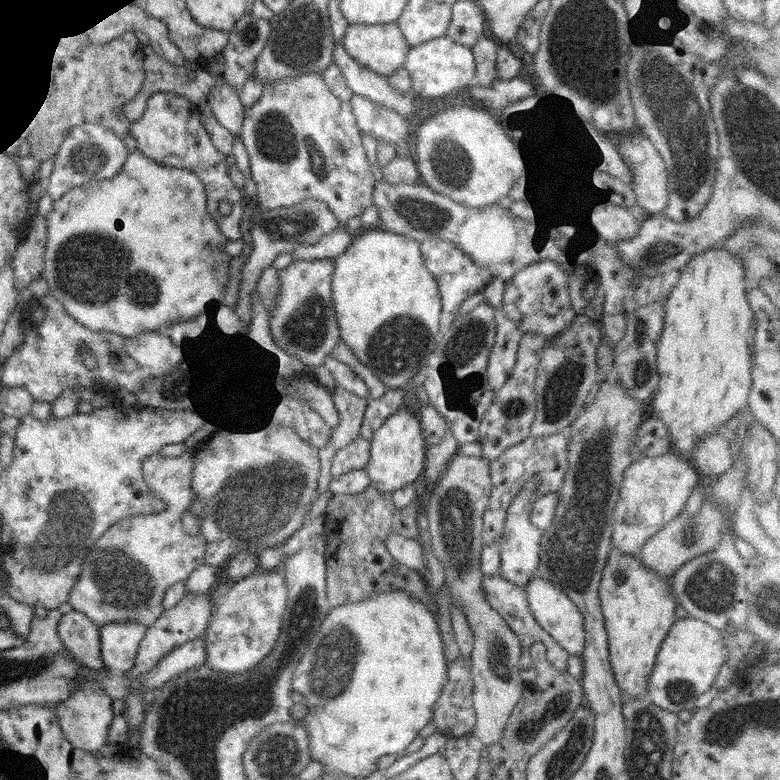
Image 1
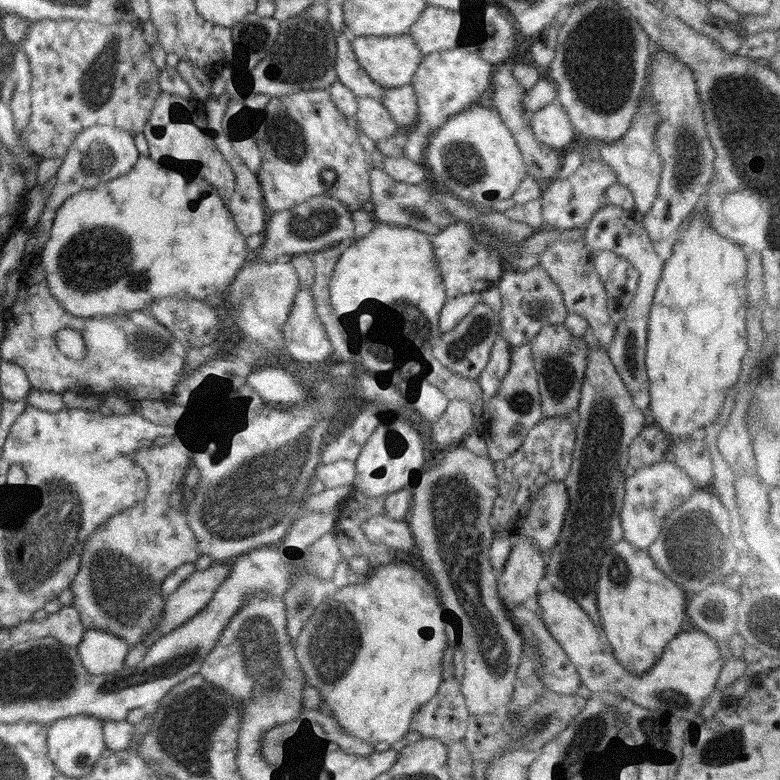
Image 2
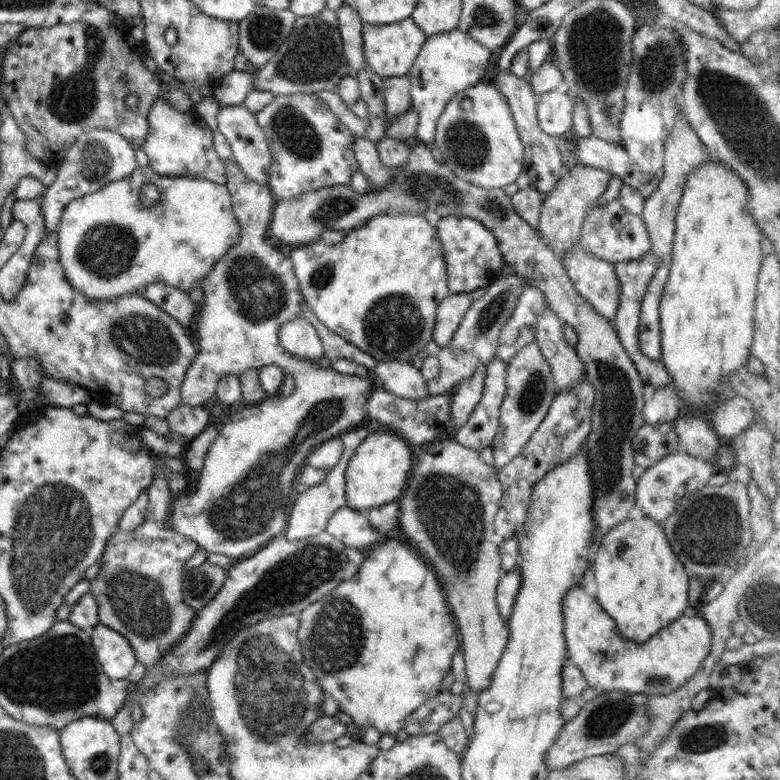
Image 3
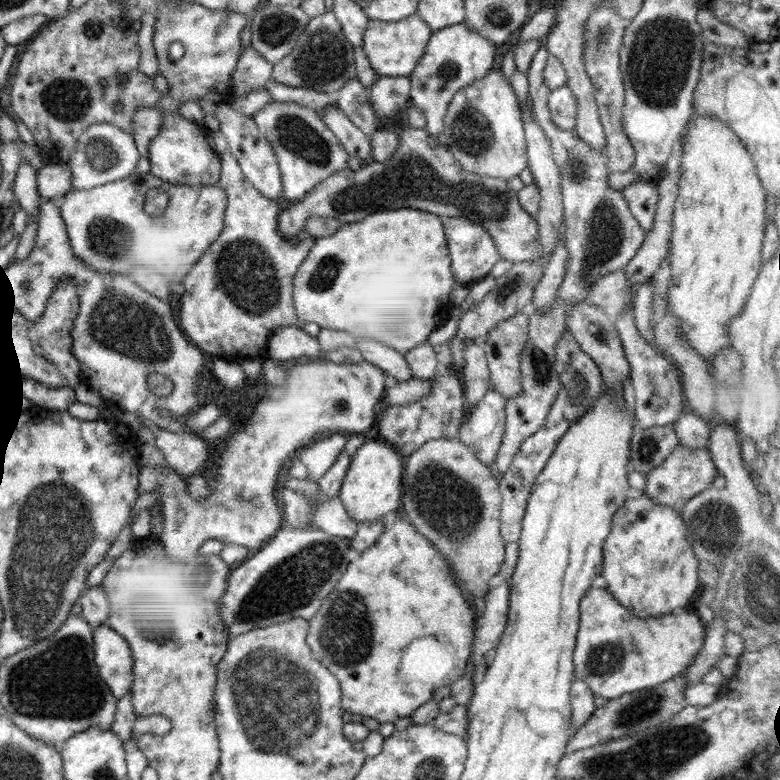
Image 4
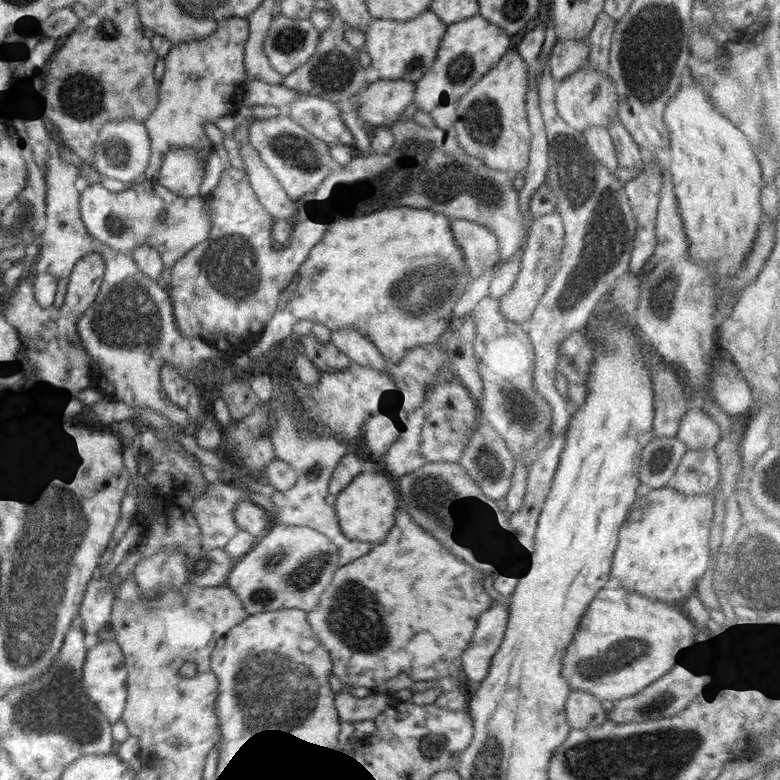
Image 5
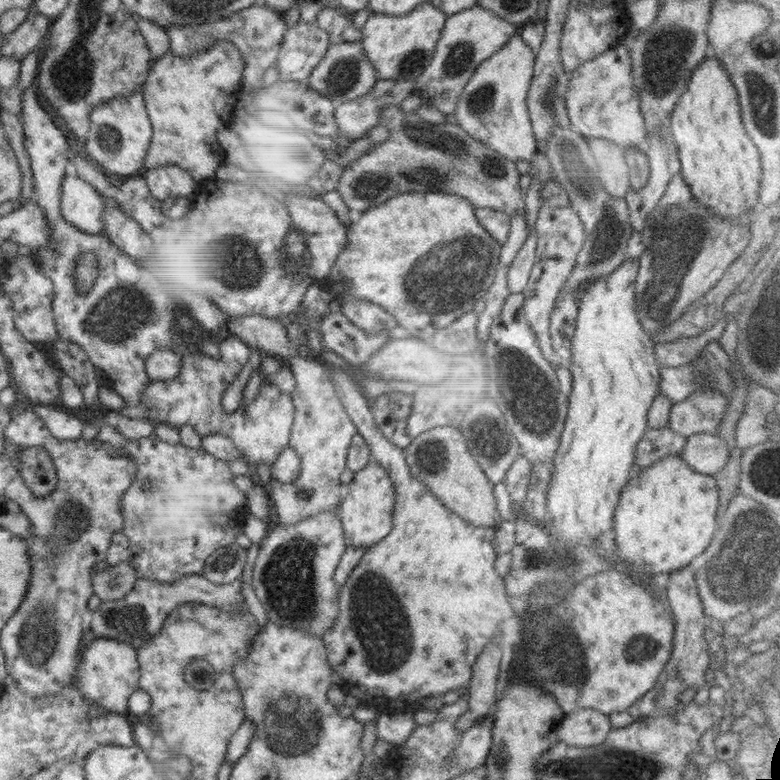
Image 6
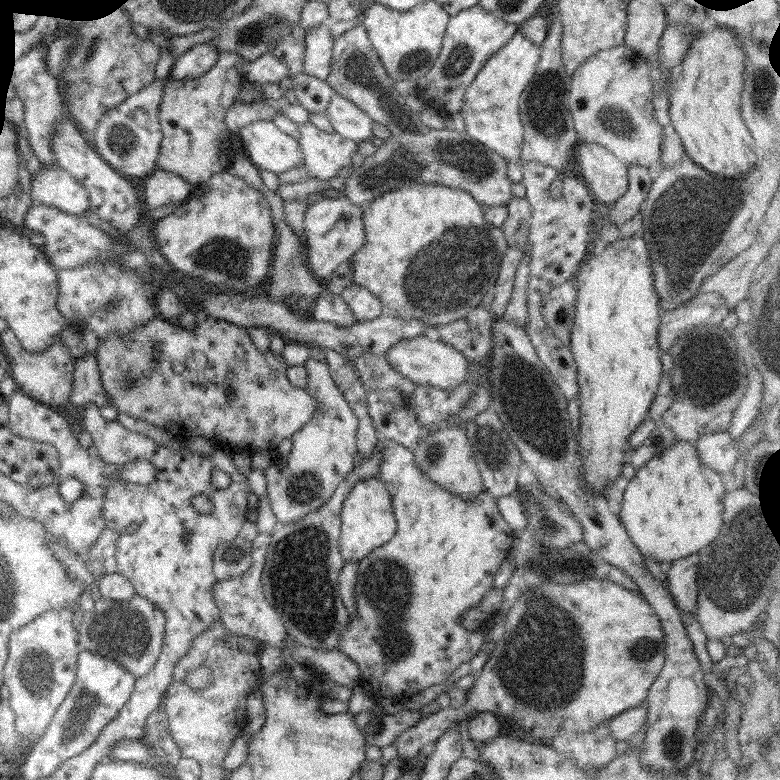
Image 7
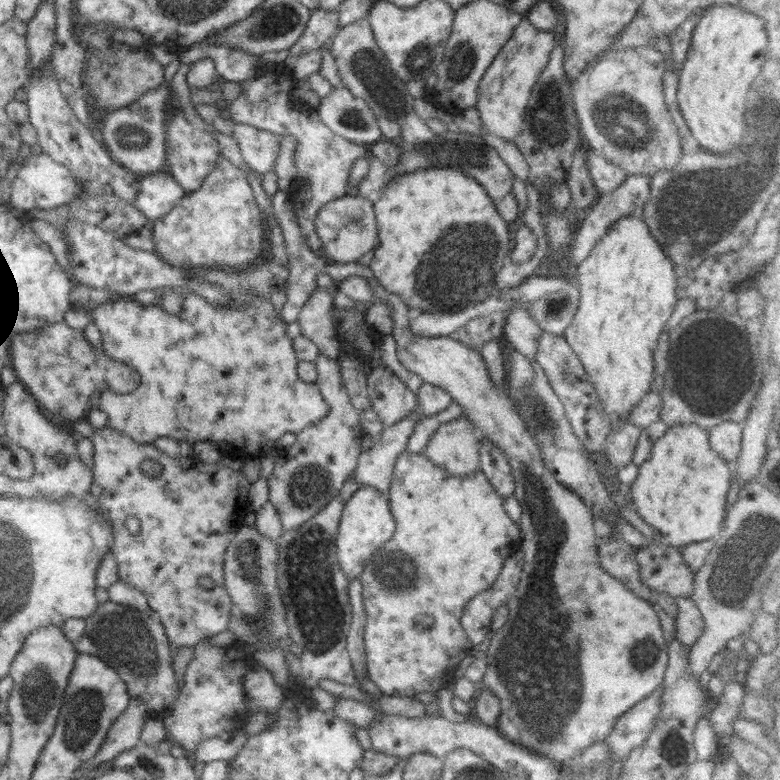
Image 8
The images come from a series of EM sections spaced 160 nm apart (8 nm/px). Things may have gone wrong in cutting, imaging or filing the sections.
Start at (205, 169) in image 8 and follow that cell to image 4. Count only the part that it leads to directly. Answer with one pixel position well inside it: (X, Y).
(212, 41)

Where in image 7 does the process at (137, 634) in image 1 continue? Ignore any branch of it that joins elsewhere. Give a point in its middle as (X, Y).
(102, 688)

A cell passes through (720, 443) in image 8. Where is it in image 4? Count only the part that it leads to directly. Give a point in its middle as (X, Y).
(687, 472)

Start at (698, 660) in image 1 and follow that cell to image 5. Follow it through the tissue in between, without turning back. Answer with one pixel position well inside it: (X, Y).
(624, 643)

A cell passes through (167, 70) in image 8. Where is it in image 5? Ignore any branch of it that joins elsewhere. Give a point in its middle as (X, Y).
(123, 149)

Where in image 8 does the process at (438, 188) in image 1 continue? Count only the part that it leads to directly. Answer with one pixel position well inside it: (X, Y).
(503, 94)

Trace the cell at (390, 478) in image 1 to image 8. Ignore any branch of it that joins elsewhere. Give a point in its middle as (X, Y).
(367, 524)

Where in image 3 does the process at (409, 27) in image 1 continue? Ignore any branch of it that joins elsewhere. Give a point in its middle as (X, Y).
(436, 12)

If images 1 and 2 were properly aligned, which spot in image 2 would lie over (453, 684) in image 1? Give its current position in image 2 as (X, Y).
(442, 683)

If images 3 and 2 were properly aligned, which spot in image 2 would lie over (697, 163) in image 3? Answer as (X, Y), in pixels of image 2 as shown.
(700, 161)

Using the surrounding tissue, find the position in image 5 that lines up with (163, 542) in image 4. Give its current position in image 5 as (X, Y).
(156, 545)

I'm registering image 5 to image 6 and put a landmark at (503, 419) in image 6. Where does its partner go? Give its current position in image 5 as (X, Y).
(505, 450)

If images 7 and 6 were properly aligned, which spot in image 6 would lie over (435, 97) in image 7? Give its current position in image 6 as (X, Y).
(439, 93)

